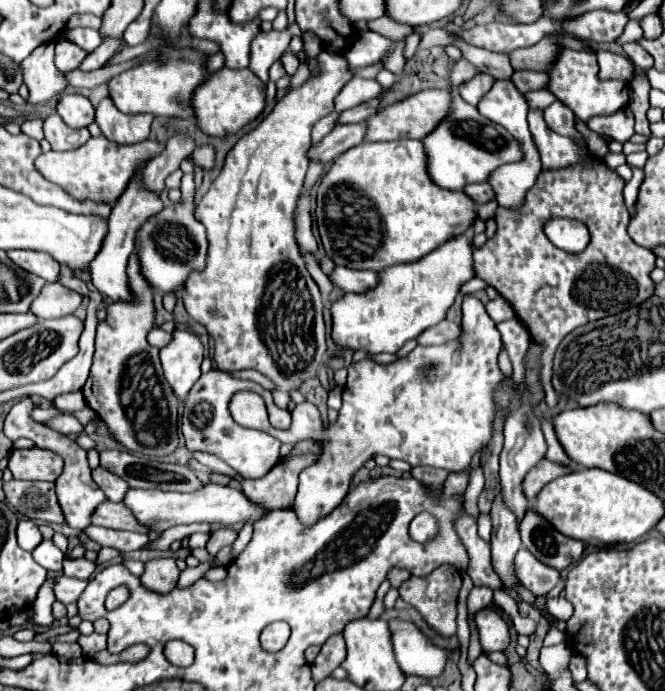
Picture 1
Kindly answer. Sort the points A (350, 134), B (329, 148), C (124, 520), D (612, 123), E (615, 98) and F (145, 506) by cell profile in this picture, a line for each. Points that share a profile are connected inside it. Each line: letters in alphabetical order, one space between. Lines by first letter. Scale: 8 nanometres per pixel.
A B
C
D
E
F

